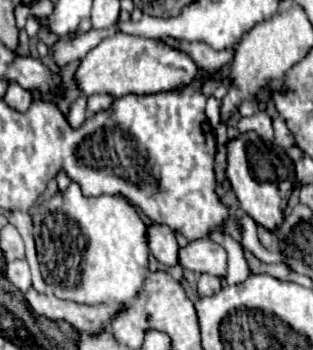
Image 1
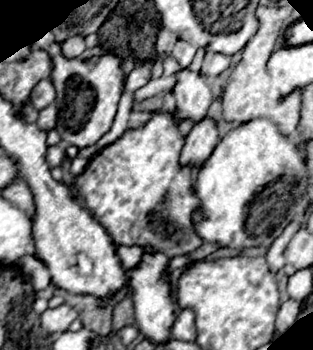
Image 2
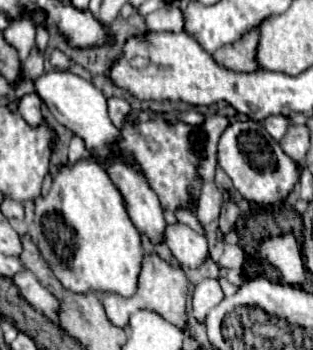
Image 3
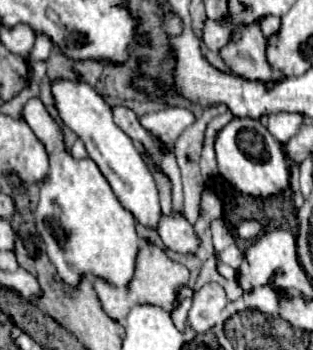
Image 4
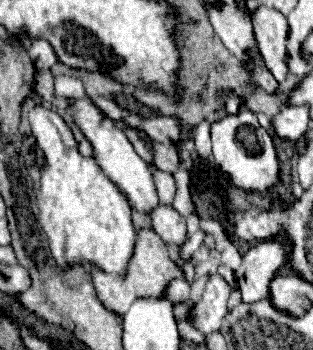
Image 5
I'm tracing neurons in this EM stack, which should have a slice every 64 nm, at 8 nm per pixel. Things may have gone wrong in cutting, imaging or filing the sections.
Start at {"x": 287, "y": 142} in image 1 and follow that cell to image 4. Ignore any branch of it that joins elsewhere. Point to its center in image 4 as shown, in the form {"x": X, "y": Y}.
{"x": 300, "y": 147}

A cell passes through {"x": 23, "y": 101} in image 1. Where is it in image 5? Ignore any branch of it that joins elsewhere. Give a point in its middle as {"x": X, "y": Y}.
{"x": 88, "y": 220}

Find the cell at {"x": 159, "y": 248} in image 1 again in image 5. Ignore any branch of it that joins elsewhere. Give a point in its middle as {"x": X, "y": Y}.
{"x": 113, "y": 151}

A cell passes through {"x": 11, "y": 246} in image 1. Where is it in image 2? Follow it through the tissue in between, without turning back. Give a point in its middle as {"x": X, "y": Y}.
{"x": 301, "y": 251}

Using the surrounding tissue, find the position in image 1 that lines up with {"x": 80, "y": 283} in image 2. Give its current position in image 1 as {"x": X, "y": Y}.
{"x": 121, "y": 47}

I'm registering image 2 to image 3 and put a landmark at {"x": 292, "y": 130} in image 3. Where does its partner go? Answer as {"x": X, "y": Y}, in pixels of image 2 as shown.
{"x": 36, "y": 98}

